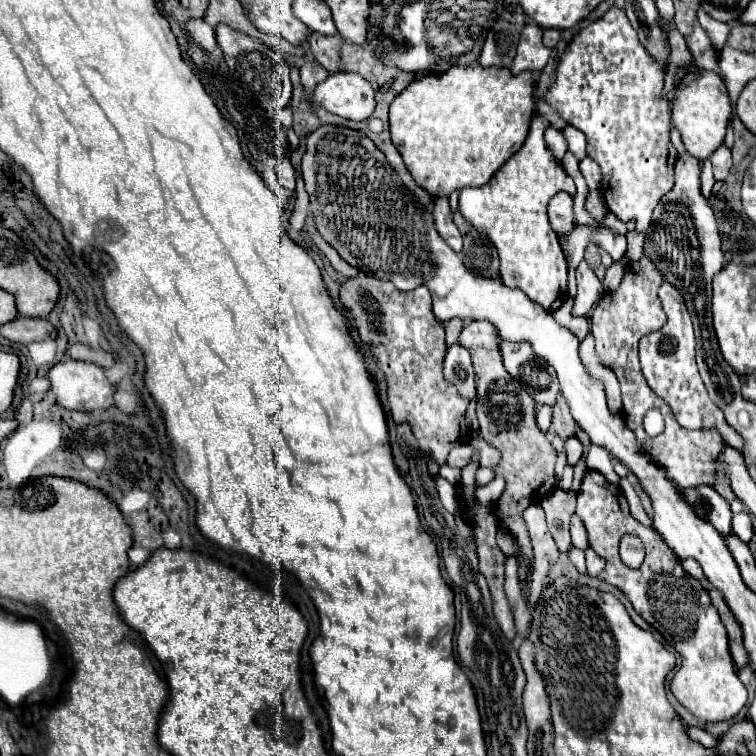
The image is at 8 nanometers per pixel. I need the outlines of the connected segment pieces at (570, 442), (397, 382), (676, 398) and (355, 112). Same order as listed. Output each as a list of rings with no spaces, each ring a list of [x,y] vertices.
[[[568,438],[566,440],[566,450],[568,450],[568,464],[576,466],[582,458],[582,444],[578,438]]]
[[[360,274],[340,286],[340,302],[354,316],[362,342],[372,346],[378,366],[388,378],[388,402],[394,422],[408,422],[420,450],[438,464],[444,464],[450,450],[462,444],[460,424],[468,398],[460,396],[442,374],[446,356],[444,326],[432,314],[428,288],[418,286],[416,290],[402,292],[390,282]]]
[[[664,280],[658,290],[658,296],[662,300],[668,322],[660,330],[656,330],[640,340],[640,362],[642,362],[642,372],[644,372],[646,382],[664,402],[668,402],[668,406],[672,408],[680,426],[684,426],[684,428],[716,428],[722,434],[724,442],[728,442],[730,446],[740,450],[742,438],[738,436],[738,432],[734,432],[726,424],[724,414],[710,400],[710,396],[702,384],[702,378],[698,374],[698,366],[696,366],[696,358],[694,358],[694,346],[696,346],[694,328],[692,328],[692,318],[686,310],[682,294],[670,282]]]
[[[352,72],[330,74],[314,90],[314,104],[346,120],[366,120],[376,108],[370,82]]]

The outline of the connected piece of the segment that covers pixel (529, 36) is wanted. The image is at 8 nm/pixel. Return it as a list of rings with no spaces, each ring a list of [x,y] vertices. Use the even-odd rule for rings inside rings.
[[[526,20],[526,26],[522,30],[522,38],[516,48],[512,68],[510,68],[512,74],[520,74],[524,70],[540,72],[546,66],[552,50],[542,44],[542,32],[544,30],[538,24],[534,24],[532,20]]]

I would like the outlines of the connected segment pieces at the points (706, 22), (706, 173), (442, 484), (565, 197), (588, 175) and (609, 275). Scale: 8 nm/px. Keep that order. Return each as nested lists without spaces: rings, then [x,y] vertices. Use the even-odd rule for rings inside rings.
[[[702,8],[698,10],[698,20],[700,20],[702,28],[710,34],[712,44],[714,44],[714,46],[718,46],[718,50],[722,50],[722,48],[724,48],[724,44],[726,44],[726,40],[728,40],[730,26],[728,26],[728,24],[724,24],[724,22],[714,20],[714,18],[712,18],[712,16],[708,16]]]
[[[704,160],[702,162],[702,196],[708,200],[712,196],[712,186],[714,186],[714,176],[712,176],[712,164],[710,160]]]
[[[440,474],[436,476],[436,486],[438,486],[438,494],[440,494],[442,504],[444,504],[452,514],[456,514],[456,512],[458,512],[458,504],[456,504],[456,498],[454,498],[454,486],[452,486],[446,478],[442,478]]]
[[[558,192],[548,204],[548,216],[554,232],[560,238],[566,238],[576,228],[576,218],[572,212],[572,196],[566,192]]]
[[[584,158],[582,162],[580,162],[580,170],[582,170],[582,174],[584,174],[584,178],[586,178],[586,182],[588,182],[588,188],[590,190],[594,190],[594,188],[598,188],[600,186],[600,180],[602,180],[602,172],[600,172],[600,166],[592,160],[592,158]]]
[[[624,256],[624,260],[614,262],[614,264],[606,270],[604,280],[602,280],[602,284],[604,284],[606,290],[616,290],[616,288],[618,288],[620,280],[622,280],[622,276],[624,276],[624,272],[626,272],[626,266],[628,266],[628,258]]]

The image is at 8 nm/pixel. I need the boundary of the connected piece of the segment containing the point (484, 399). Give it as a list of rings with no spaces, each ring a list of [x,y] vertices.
[[[468,320],[466,326],[462,328],[460,344],[470,350],[472,364],[474,364],[474,370],[476,370],[476,384],[478,384],[476,416],[478,416],[478,422],[480,422],[482,438],[486,442],[494,444],[502,452],[502,460],[494,468],[494,474],[502,474],[506,478],[506,490],[504,490],[504,494],[500,496],[500,500],[496,504],[496,516],[506,524],[506,528],[512,532],[512,536],[520,542],[524,556],[532,558],[532,546],[530,546],[530,540],[528,540],[528,534],[526,534],[526,526],[524,526],[524,520],[522,520],[522,510],[526,506],[530,506],[536,496],[544,496],[556,488],[556,474],[554,470],[556,452],[552,450],[546,434],[540,432],[540,428],[536,424],[536,404],[534,404],[532,396],[526,392],[522,382],[518,382],[516,378],[512,378],[508,374],[508,370],[502,364],[502,354],[500,354],[498,334],[494,332],[494,324],[486,322],[486,320]]]

